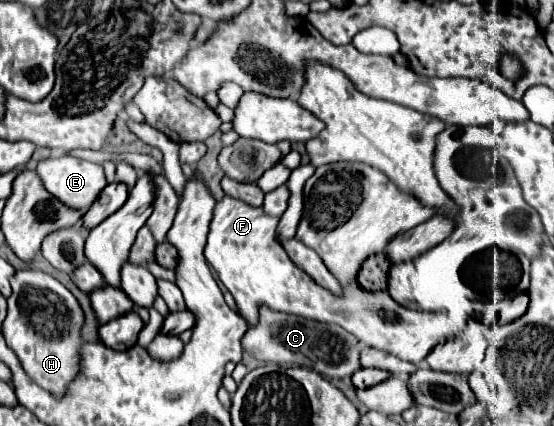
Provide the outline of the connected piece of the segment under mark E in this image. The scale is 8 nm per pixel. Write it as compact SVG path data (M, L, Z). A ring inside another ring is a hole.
M59 156L59 158L47 158L43 162L39 162L37 166L37 174L43 180L45 188L59 198L63 204L71 206L71 208L79 208L79 210L87 210L89 204L93 204L93 200L101 194L101 190L107 186L105 180L105 172L101 164L95 162L87 162L87 160L79 160L73 156Z

